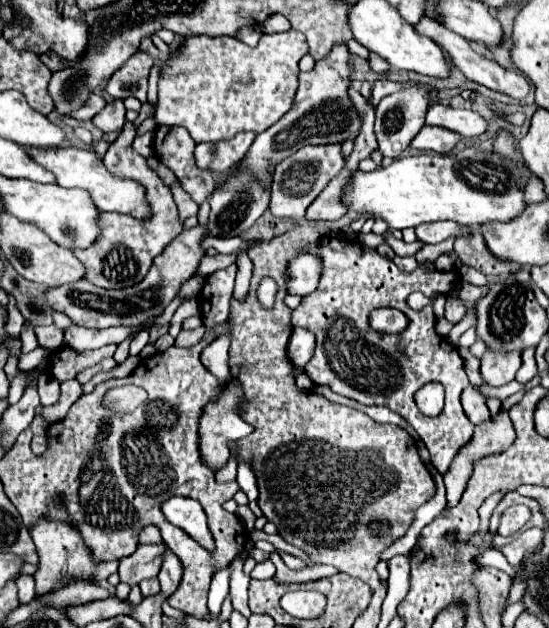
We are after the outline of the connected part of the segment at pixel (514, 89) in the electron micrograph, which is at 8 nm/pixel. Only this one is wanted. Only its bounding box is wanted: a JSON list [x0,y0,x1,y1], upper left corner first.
[413,16,529,100]

